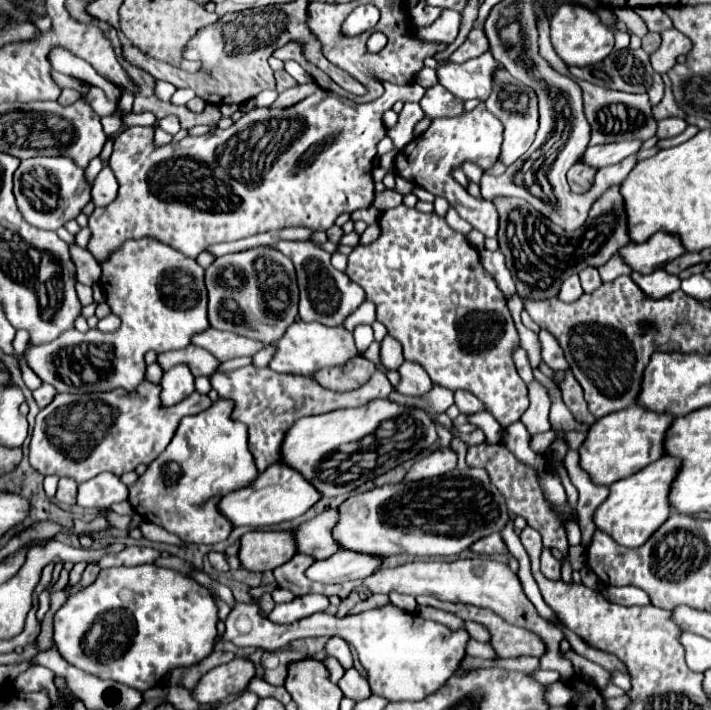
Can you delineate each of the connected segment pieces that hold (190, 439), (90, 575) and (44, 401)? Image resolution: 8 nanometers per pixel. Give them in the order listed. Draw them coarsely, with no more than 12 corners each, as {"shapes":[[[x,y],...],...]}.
{"shapes":[[[219,397],[129,485],[185,543],[225,541],[223,495],[259,473]],[[96,563],[87,565],[80,582],[70,588],[73,595],[93,583],[99,574]],[[41,385],[33,391],[39,409],[47,407],[57,395],[51,385]]]}

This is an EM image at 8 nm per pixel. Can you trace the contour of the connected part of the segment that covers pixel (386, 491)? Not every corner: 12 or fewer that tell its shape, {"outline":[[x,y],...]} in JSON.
{"outline":[[485,469],[339,505],[341,549],[449,557],[511,517]]}

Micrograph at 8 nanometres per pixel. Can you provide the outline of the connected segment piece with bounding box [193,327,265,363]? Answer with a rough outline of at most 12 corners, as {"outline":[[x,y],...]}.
{"outline":[[211,327],[193,337],[221,363],[253,357],[265,347]]}

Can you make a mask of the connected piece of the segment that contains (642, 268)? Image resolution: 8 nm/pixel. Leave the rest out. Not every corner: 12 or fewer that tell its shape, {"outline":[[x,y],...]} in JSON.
{"outline":[[655,233],[619,249],[631,271],[647,275],[683,255],[679,237]]}

